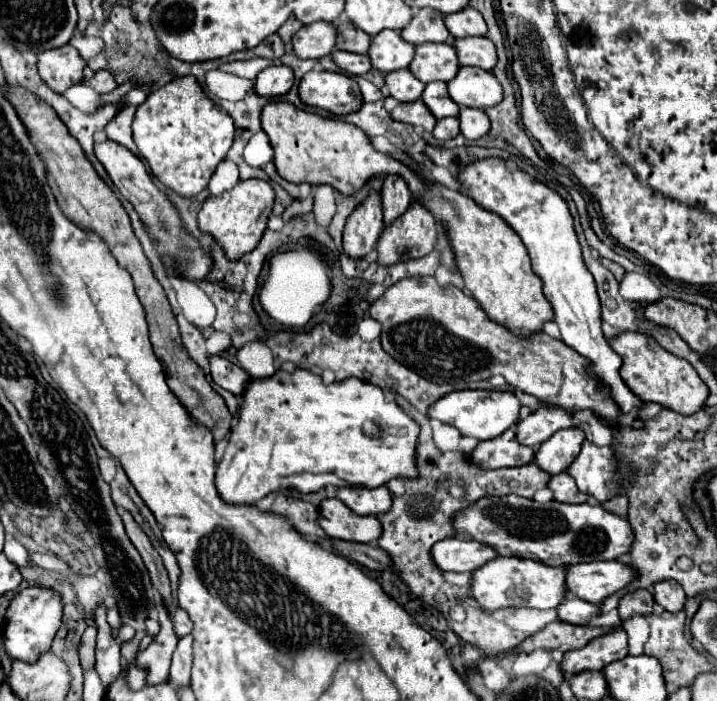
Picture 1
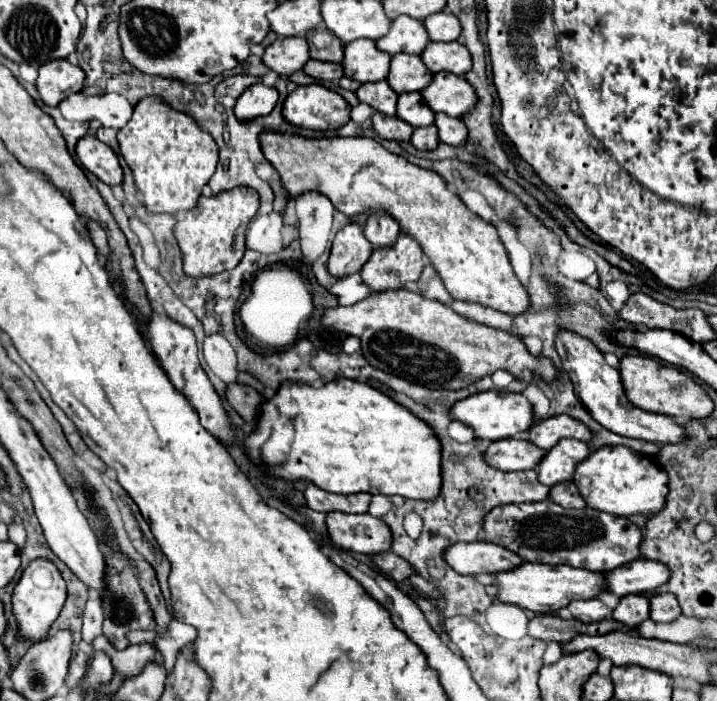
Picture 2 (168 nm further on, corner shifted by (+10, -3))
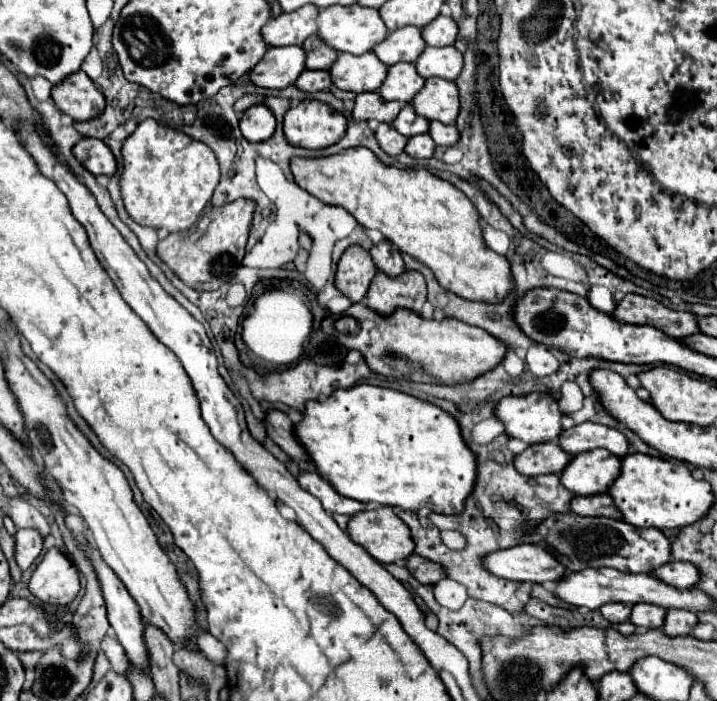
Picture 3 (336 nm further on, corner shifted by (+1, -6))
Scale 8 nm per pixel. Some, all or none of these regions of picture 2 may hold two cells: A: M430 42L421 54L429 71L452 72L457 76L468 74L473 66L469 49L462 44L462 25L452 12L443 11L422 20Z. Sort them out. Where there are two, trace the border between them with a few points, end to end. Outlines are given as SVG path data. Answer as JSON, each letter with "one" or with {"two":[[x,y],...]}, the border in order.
{"A":{"two":[[460,40],[445,41],[430,41]]}}

